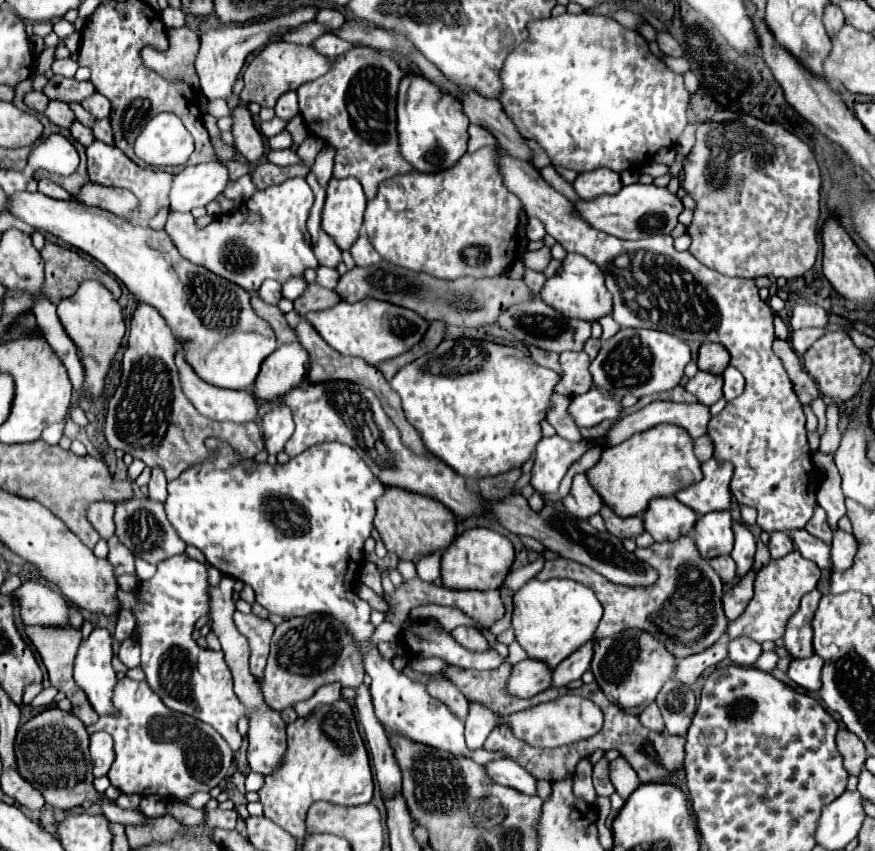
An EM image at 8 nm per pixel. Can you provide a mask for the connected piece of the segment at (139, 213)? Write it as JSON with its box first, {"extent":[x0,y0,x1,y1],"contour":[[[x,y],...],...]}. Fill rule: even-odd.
{"extent":[86,140,172,222],"contour":[[[96,140],[94,144],[90,144],[86,148],[86,156],[88,156],[88,176],[90,180],[104,184],[104,186],[120,186],[130,190],[136,198],[138,198],[138,206],[136,212],[130,214],[130,222],[144,222],[154,218],[162,208],[168,208],[168,192],[172,188],[172,176],[166,170],[152,170],[152,168],[140,168],[138,164],[134,164],[122,150],[118,150],[116,146],[108,146],[102,144],[100,140]]]}

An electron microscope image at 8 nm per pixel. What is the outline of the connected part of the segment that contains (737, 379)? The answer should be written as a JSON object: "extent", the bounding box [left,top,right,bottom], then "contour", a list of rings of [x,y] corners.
{"extent":[722,366,744,402],"contour":[[[728,366],[722,376],[724,376],[724,398],[726,402],[730,402],[744,390],[744,376],[734,366]]]}

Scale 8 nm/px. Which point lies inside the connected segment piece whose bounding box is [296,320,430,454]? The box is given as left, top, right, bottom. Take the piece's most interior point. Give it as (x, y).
(325, 364)

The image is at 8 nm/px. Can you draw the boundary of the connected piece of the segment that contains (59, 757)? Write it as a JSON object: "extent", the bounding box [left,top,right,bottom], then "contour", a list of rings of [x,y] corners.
{"extent":[14,706,112,810],"contour":[[[54,706],[30,718],[26,724],[18,728],[14,752],[20,774],[36,790],[42,792],[46,804],[50,804],[52,808],[70,810],[84,802],[96,802],[96,800],[112,802],[106,794],[96,792],[96,788],[92,786],[94,776],[88,752],[88,732],[82,720],[72,712],[64,712]]]}

